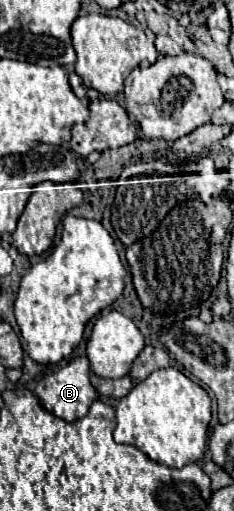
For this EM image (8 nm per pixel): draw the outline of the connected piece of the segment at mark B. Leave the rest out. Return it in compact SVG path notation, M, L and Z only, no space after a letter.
M76 357L68 365L64 365L60 371L42 377L38 381L38 385L36 385L36 395L38 395L40 403L44 405L44 409L52 411L56 417L60 417L64 421L82 419L88 413L92 401L98 399L98 391L90 383L90 363L88 363L88 357Z

